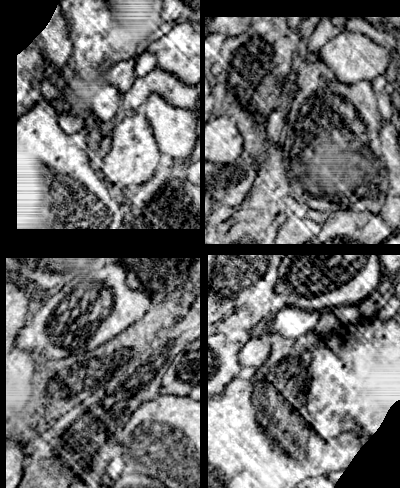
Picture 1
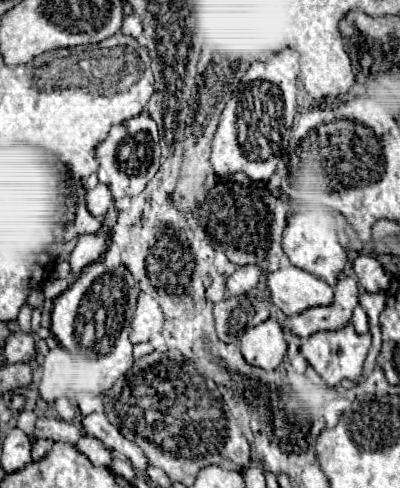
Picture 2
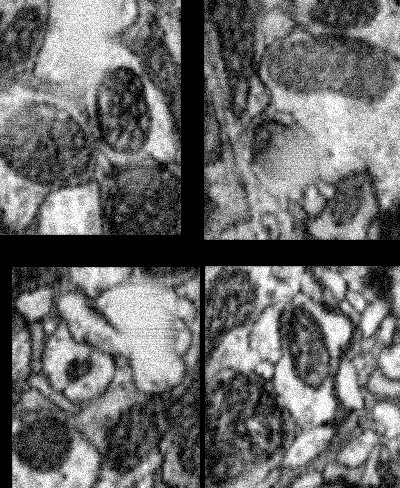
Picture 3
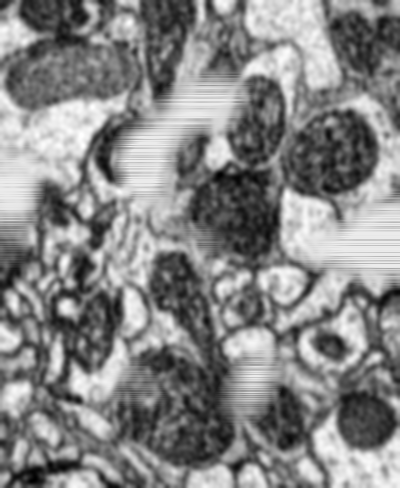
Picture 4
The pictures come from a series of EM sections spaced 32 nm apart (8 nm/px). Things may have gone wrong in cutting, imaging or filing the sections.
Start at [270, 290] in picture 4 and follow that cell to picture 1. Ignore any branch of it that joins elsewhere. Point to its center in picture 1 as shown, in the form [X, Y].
[175, 127]

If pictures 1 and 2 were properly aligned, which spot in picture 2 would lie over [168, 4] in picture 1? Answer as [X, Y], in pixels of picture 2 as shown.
[382, 384]

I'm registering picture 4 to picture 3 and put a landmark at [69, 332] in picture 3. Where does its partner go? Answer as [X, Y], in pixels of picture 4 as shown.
[342, 310]

